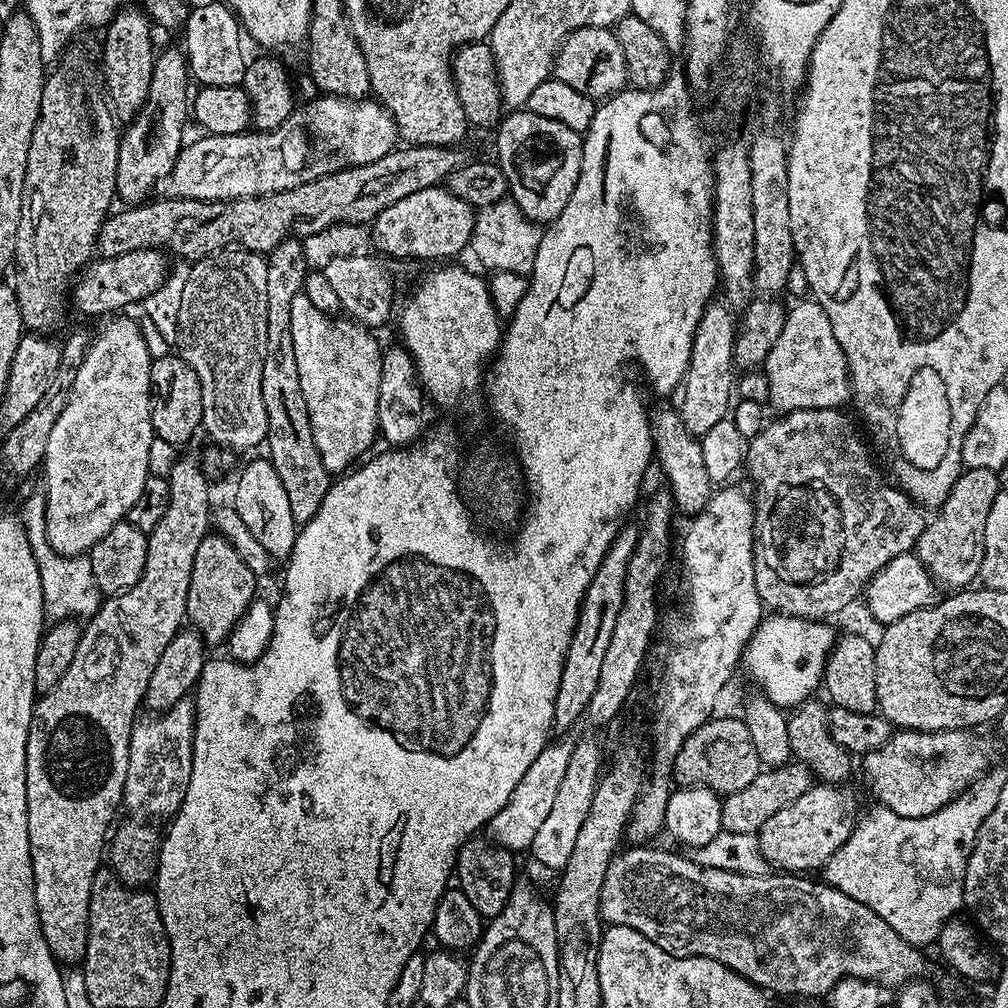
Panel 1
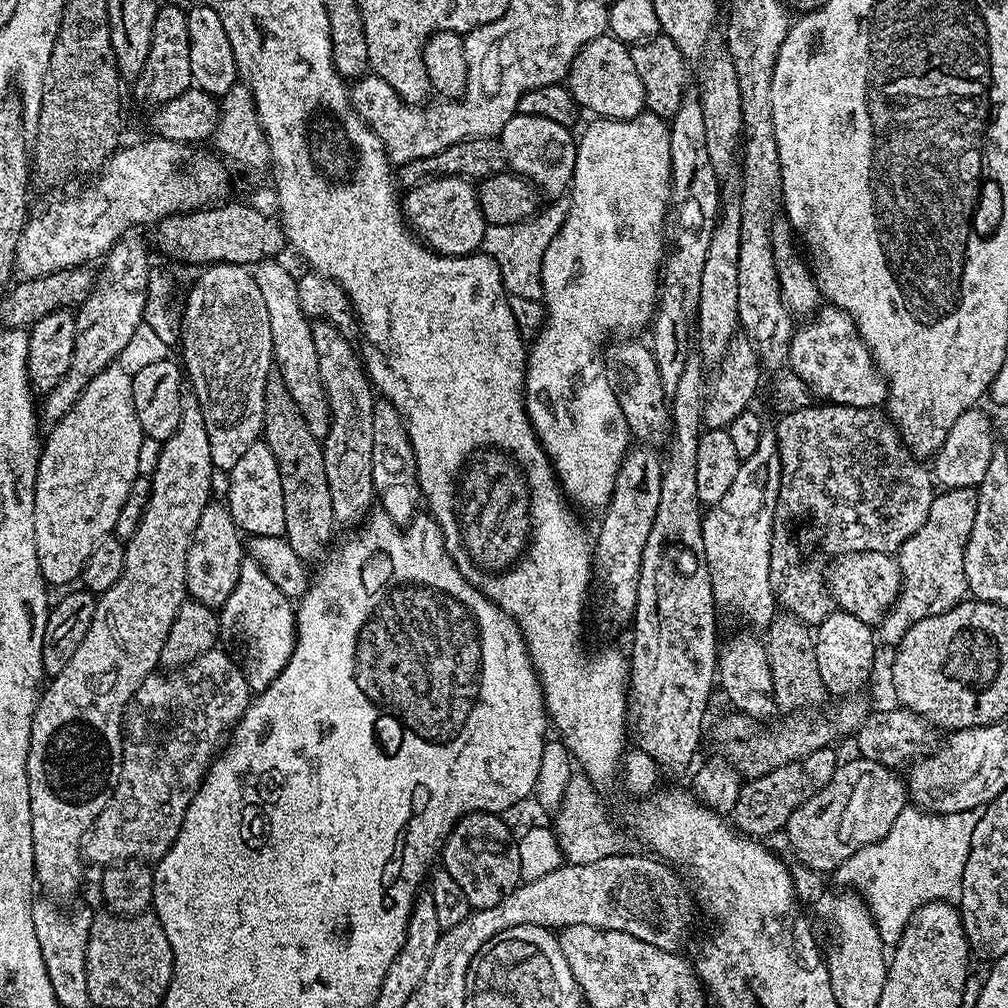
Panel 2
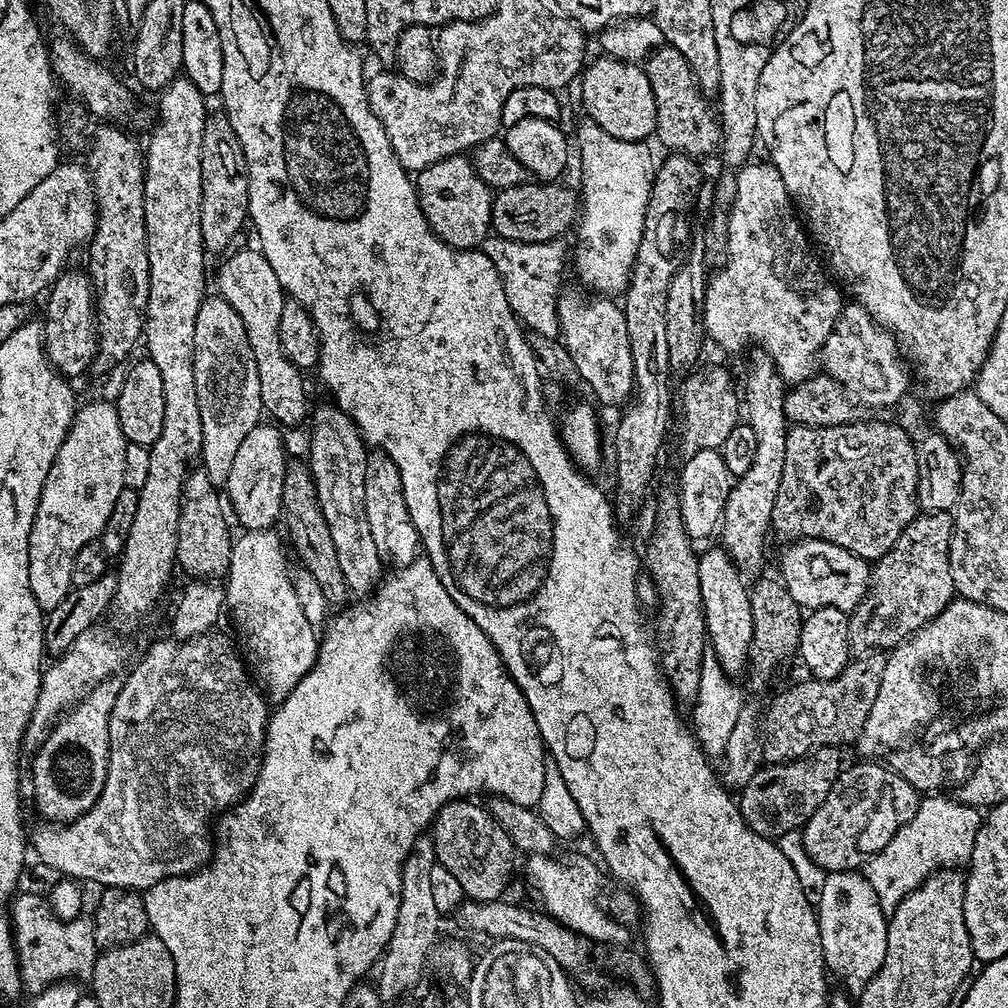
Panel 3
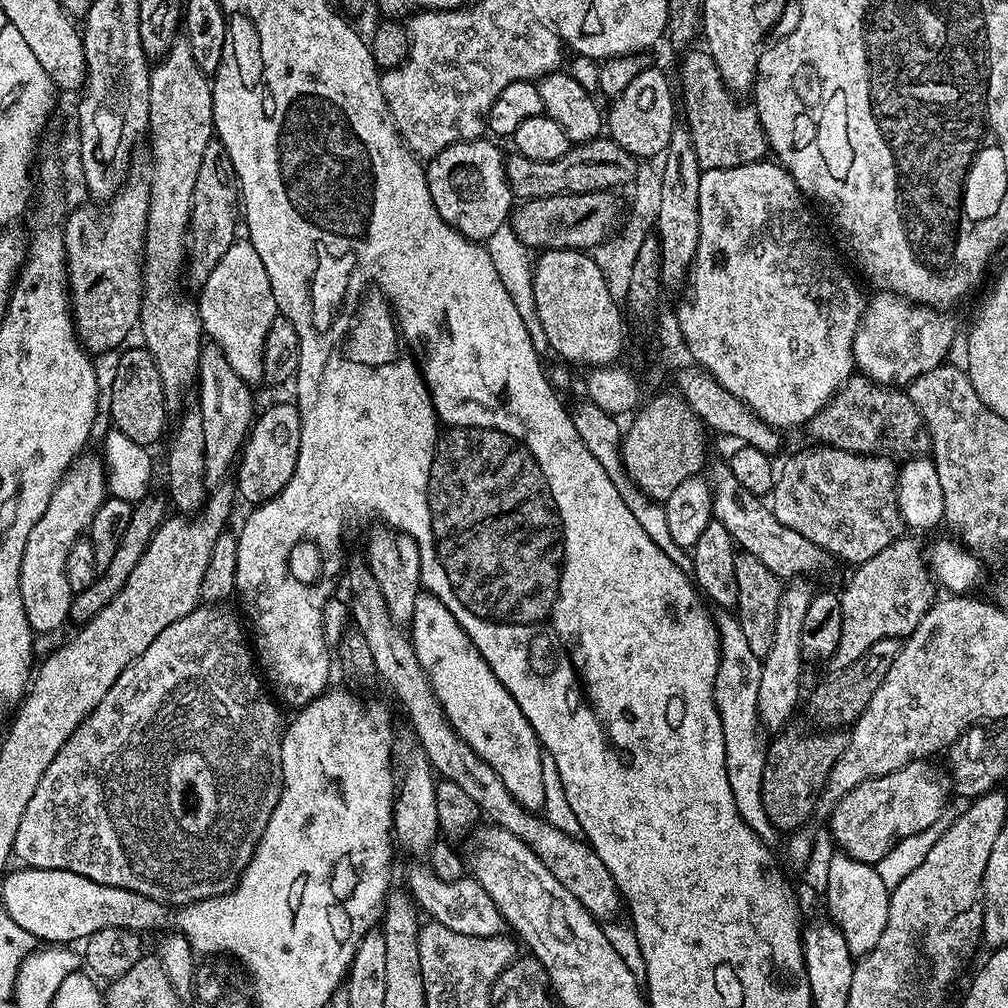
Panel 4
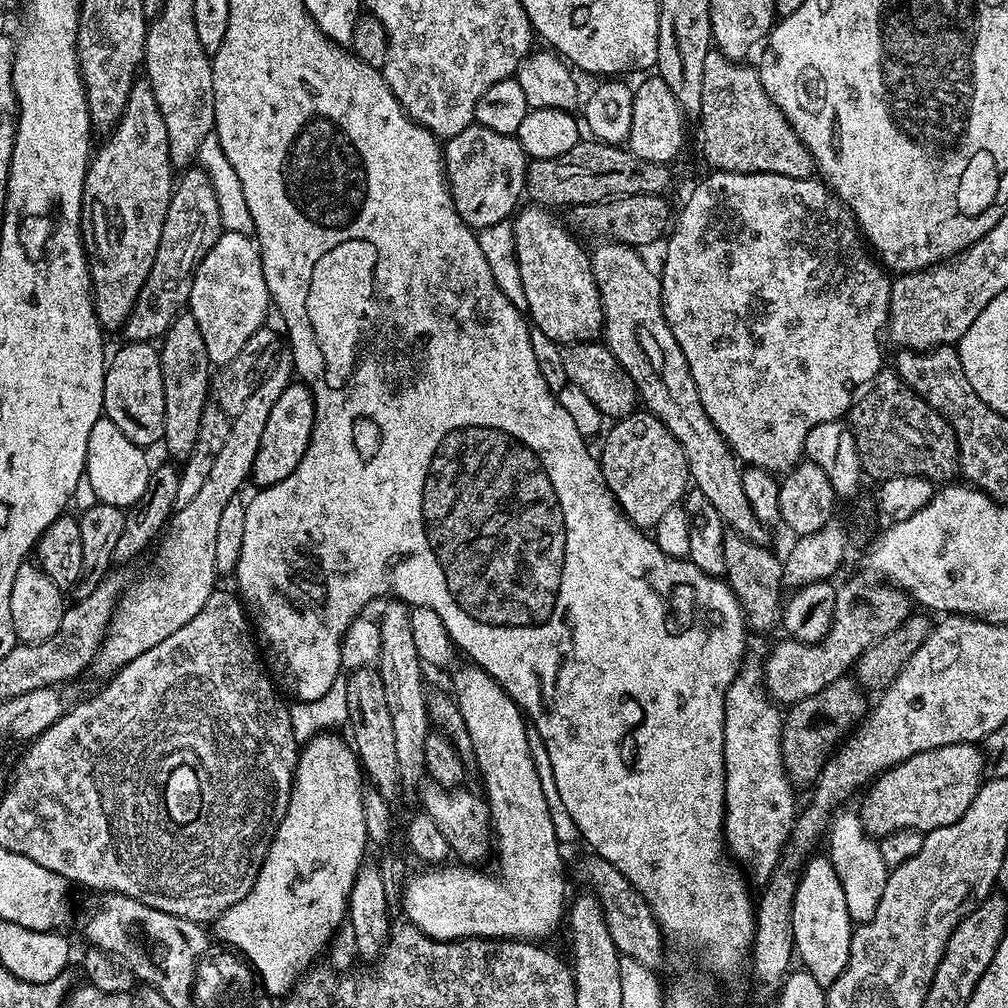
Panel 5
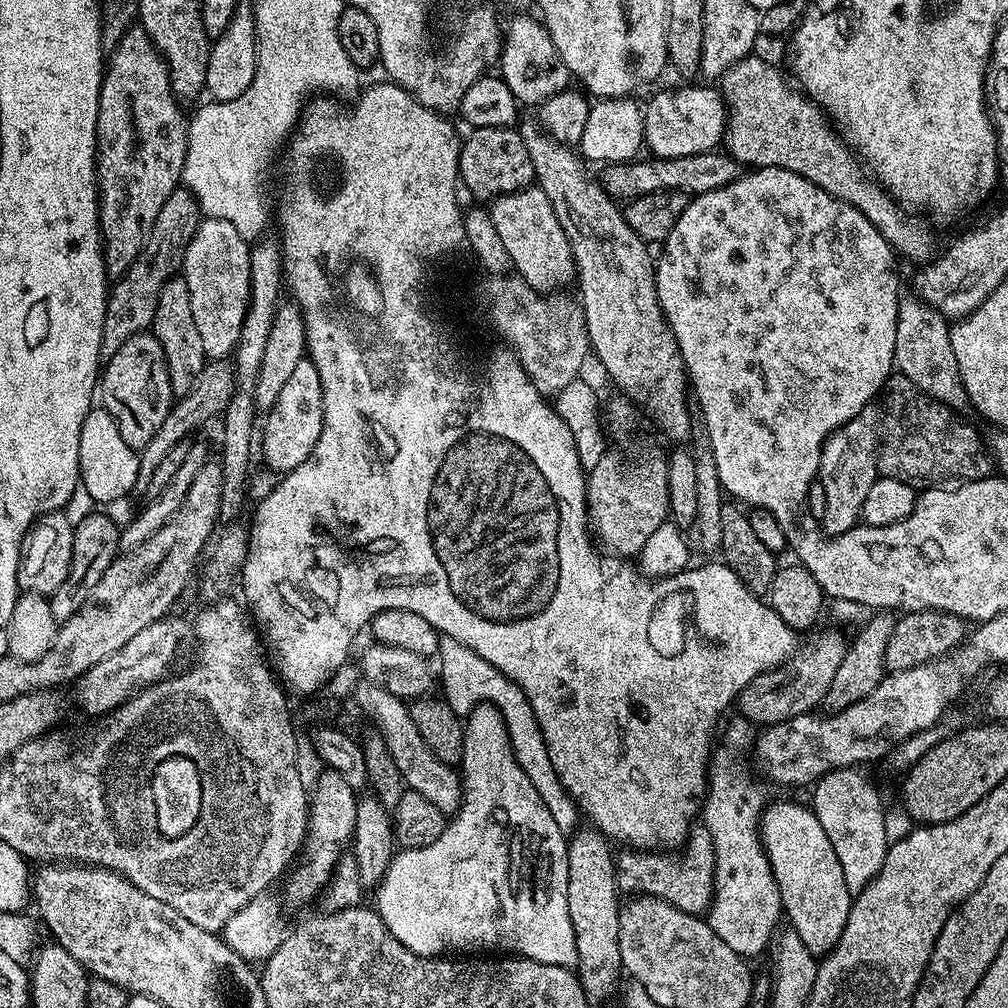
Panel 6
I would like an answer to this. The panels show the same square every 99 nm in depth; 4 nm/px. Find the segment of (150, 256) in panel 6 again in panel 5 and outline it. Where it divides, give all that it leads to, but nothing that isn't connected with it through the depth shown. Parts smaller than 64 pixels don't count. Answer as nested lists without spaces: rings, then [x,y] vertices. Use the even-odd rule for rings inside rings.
[[[192,166],[175,181],[166,222],[162,222],[162,238],[154,254],[154,266],[146,274],[146,282],[138,290],[132,313],[126,318],[122,335],[128,342],[156,342],[180,313],[188,308],[192,279],[200,259],[218,242],[222,231],[222,218],[218,214],[218,198],[210,178],[199,166]]]

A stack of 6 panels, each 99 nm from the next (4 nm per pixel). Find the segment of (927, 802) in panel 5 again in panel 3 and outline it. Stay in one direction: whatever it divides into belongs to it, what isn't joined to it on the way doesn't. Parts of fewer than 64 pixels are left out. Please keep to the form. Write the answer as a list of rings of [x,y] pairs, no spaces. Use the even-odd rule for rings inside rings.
[[[860,762],[853,768],[845,767],[841,771],[840,777],[834,782],[830,794],[826,794],[826,802],[814,810],[814,814],[809,818],[802,829],[804,835],[804,846],[806,854],[815,862],[818,867],[829,872],[851,872],[859,869],[869,856],[878,854],[894,838],[894,834],[910,818],[914,818],[916,808],[921,802],[921,797],[916,789],[906,782],[891,767],[880,765],[880,762]]]

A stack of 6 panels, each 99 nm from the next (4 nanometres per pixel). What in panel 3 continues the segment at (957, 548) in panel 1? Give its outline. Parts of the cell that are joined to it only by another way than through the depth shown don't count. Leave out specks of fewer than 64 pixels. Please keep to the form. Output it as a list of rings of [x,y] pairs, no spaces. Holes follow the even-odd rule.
[[[948,510],[918,514],[902,530],[891,550],[875,561],[869,590],[848,621],[848,642],[853,653],[897,648],[953,600],[956,596],[954,578],[950,578],[953,523],[953,513]]]

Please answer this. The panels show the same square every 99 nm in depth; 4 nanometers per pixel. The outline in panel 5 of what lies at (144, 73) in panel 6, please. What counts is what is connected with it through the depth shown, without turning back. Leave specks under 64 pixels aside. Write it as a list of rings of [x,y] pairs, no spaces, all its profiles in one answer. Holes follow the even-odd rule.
[[[137,82],[130,90],[130,98],[120,115],[120,121],[107,133],[104,145],[91,153],[88,161],[88,173],[84,179],[82,190],[82,202],[80,203],[80,238],[84,242],[84,252],[88,255],[88,273],[92,279],[92,305],[96,311],[96,317],[100,327],[105,330],[123,329],[126,318],[132,313],[132,307],[138,296],[138,290],[142,288],[142,282],[146,282],[146,274],[150,274],[150,266],[154,266],[154,254],[158,250],[158,238],[162,238],[162,222],[166,222],[166,210],[170,206],[170,198],[174,187],[174,169],[170,158],[170,148],[166,138],[166,122],[162,122],[162,112],[158,110],[158,102],[154,102],[152,87],[147,82]]]

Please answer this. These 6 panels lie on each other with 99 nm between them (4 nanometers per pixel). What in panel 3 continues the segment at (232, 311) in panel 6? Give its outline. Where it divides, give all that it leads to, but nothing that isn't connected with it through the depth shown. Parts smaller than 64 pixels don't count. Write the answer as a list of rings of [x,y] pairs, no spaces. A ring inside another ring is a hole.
[[[244,248],[241,252],[233,251],[227,257],[229,260],[221,266],[220,273],[216,276],[216,284],[220,287],[217,289],[219,295],[226,302],[230,302],[230,306],[234,306],[246,326],[250,350],[254,350],[254,362],[258,362],[258,380],[262,386],[264,412],[272,415],[273,417],[269,417],[277,425],[285,429],[296,428],[304,419],[309,419],[310,408],[308,412],[308,392],[304,389],[303,378],[300,377],[303,376],[301,369],[294,362],[290,362],[280,341],[280,319],[286,293],[274,274],[274,266],[266,262],[263,251],[253,248]]]

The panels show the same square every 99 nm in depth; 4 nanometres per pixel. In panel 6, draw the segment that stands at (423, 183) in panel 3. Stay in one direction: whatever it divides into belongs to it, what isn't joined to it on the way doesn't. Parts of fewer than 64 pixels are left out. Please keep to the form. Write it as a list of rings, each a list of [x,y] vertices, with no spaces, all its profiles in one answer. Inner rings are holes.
[[[472,128],[469,136],[463,137],[460,146],[459,183],[468,187],[472,196],[491,202],[497,196],[505,196],[527,188],[535,181],[534,162],[522,142],[519,131],[510,128]]]

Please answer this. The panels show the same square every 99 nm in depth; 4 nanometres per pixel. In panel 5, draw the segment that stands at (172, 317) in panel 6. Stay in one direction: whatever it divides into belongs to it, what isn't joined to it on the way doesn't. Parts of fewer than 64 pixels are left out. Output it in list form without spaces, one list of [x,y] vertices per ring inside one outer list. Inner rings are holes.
[[[184,310],[177,316],[164,333],[158,351],[164,395],[162,448],[173,456],[173,461],[183,462],[198,442],[198,426],[202,422],[204,409],[210,404],[210,365],[206,354],[206,342],[202,342],[202,330],[198,330],[198,322],[193,318],[191,311]]]

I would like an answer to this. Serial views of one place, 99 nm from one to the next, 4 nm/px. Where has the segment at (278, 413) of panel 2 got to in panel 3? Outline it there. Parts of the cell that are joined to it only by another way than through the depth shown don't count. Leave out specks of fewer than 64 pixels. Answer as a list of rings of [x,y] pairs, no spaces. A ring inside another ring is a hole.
[[[289,465],[286,478],[283,479],[282,502],[282,520],[283,523],[286,522],[286,528],[290,536],[290,538],[288,537],[288,540],[290,544],[292,542],[299,558],[302,560],[301,565],[303,566],[303,569],[310,572],[316,581],[320,583],[322,590],[324,590],[324,596],[329,604],[329,607],[345,607],[349,603],[350,593],[348,591],[348,587],[346,586],[345,578],[342,575],[342,568],[339,565],[338,554],[335,553],[333,538],[330,537],[329,527],[326,526],[325,516],[322,514],[320,503],[317,500],[316,483],[313,480],[311,469],[308,468],[307,465]]]

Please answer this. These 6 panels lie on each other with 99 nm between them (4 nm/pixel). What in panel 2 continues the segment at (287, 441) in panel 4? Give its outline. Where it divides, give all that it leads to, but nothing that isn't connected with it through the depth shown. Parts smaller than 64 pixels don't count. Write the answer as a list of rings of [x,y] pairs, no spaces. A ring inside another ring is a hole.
[[[257,442],[238,458],[232,471],[227,473],[228,500],[226,507],[228,513],[234,518],[237,528],[249,537],[254,536],[281,536],[285,527],[285,507],[282,502],[282,485],[278,474],[278,464],[270,446]]]

